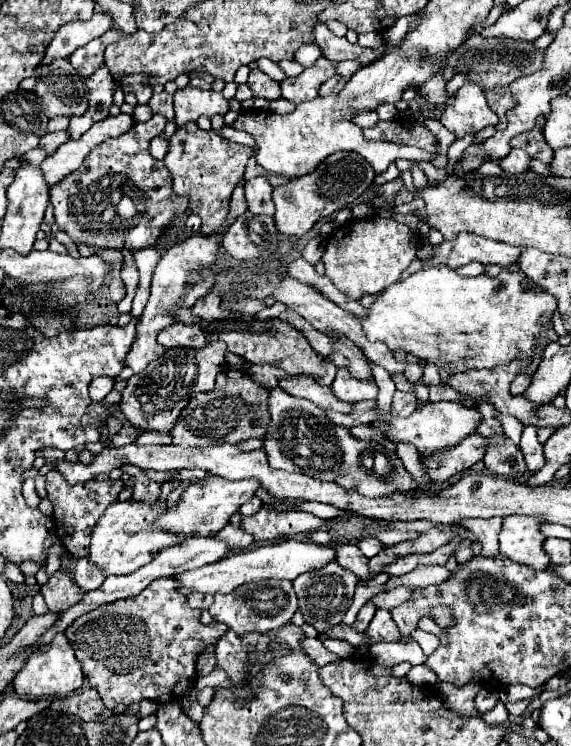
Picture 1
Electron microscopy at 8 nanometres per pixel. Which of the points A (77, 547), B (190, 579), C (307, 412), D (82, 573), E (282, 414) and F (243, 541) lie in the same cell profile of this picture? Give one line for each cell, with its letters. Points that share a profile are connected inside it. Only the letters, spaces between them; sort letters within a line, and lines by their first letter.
A
B
C E
D
F

